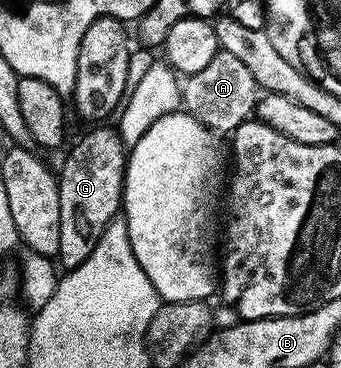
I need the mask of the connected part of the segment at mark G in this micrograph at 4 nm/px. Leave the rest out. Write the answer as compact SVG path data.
M92 126L88 133L73 146L64 160L64 165L58 168L58 246L60 255L58 264L61 269L71 270L82 266L86 258L90 258L90 250L98 246L98 238L106 230L111 220L121 211L124 198L124 170L126 167L126 146L115 127Z

